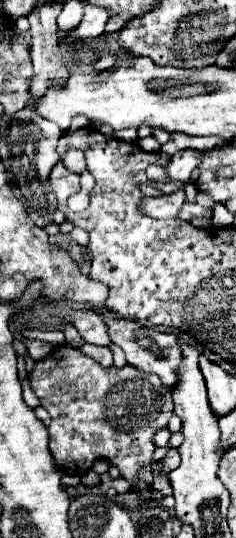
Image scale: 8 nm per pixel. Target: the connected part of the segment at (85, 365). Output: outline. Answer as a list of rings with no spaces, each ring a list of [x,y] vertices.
[[[61,345],[51,355],[35,361],[29,381],[41,399],[41,407],[51,415],[49,451],[59,469],[79,475],[89,471],[97,459],[107,459],[121,471],[121,477],[141,487],[141,493],[155,497],[153,489],[137,481],[137,471],[151,461],[155,431],[165,427],[173,415],[171,391],[163,387],[157,375],[119,381],[117,367],[105,369],[79,349]]]

